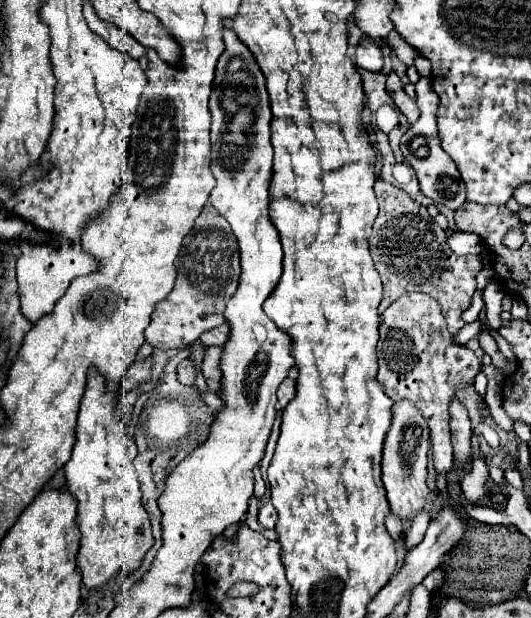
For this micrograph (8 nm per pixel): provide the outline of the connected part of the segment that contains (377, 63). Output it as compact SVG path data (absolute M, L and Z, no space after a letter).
M372 39L360 41L356 47L356 67L378 73L382 71L382 65L384 65L384 57L380 47Z

